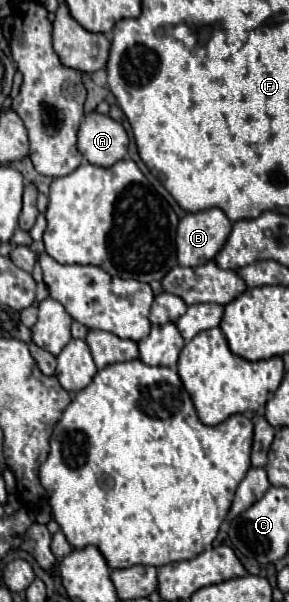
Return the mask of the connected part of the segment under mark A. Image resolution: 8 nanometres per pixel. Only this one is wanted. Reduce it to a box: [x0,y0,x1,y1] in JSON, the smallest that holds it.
[79,111,127,167]

